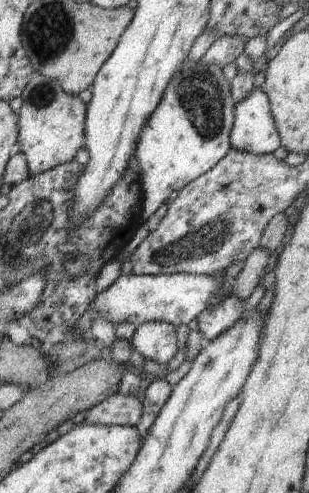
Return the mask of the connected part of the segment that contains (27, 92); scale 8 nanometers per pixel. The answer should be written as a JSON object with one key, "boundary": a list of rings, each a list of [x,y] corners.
{"boundary":[[[34,72],[22,92],[22,108],[18,112],[18,133],[21,154],[26,158],[29,175],[42,174],[71,162],[86,144],[84,128],[85,104],[78,95],[64,92],[60,82]]]}

